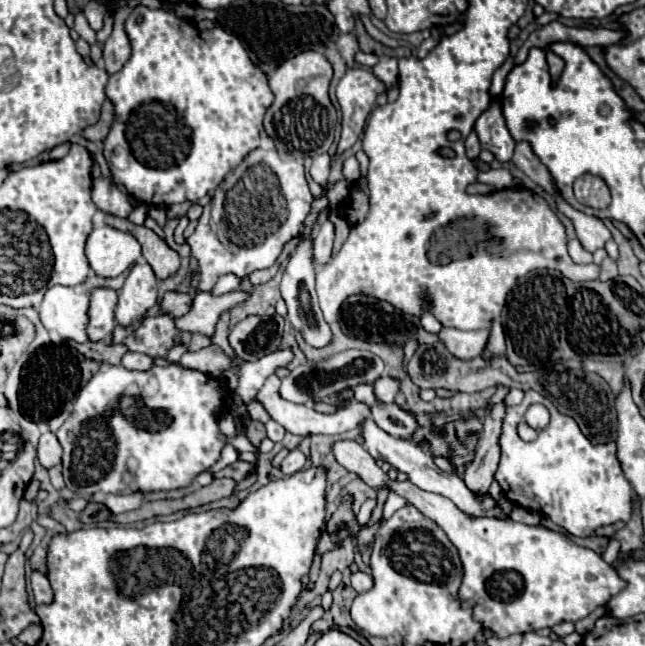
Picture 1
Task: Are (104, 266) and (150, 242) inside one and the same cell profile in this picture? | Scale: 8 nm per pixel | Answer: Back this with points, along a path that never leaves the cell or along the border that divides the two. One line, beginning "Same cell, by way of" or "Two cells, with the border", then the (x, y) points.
Two cells, with the border (102, 223), (132, 234), (141, 245), (142, 260)

